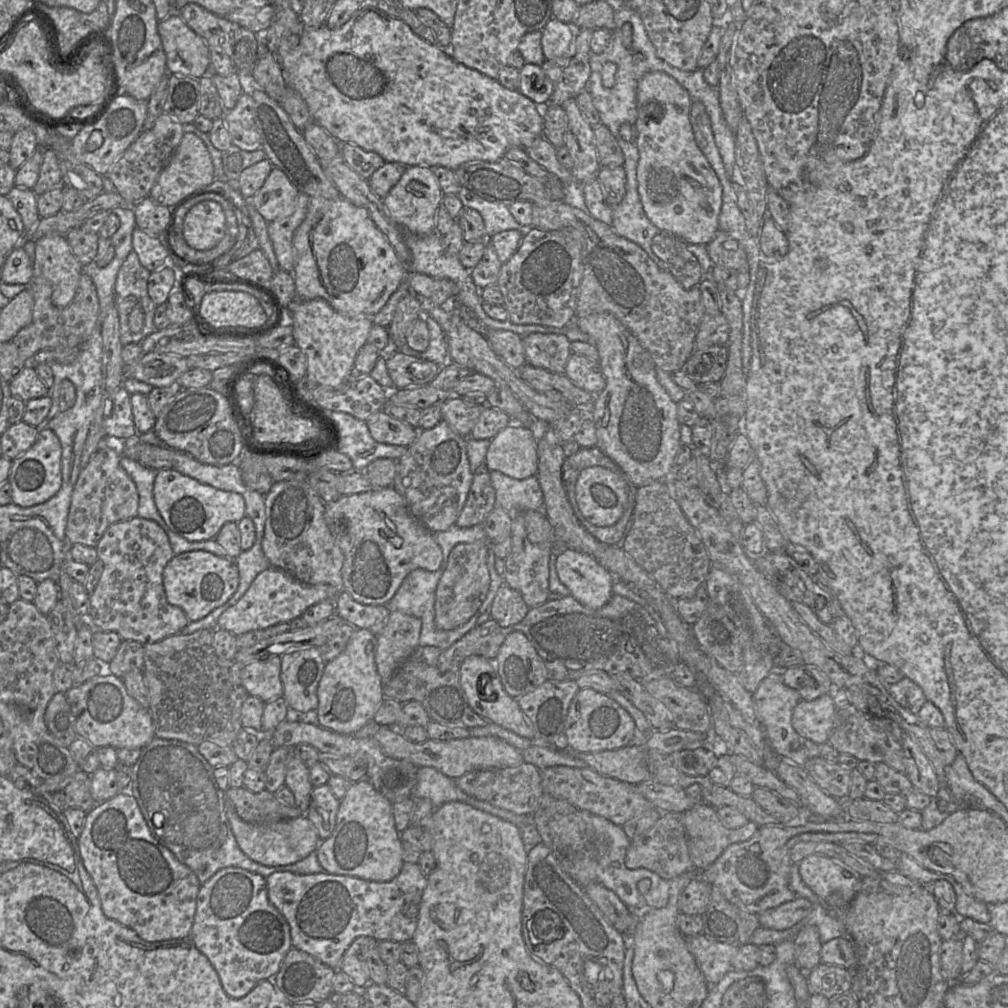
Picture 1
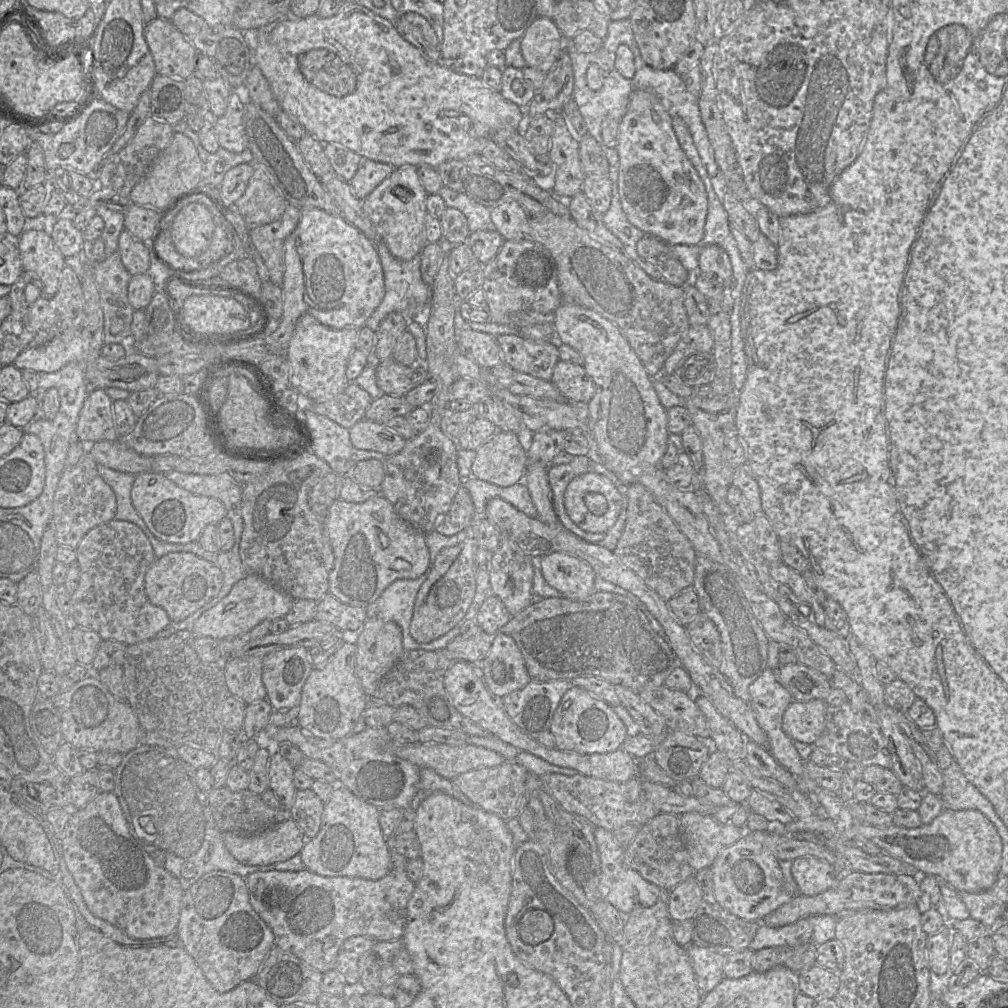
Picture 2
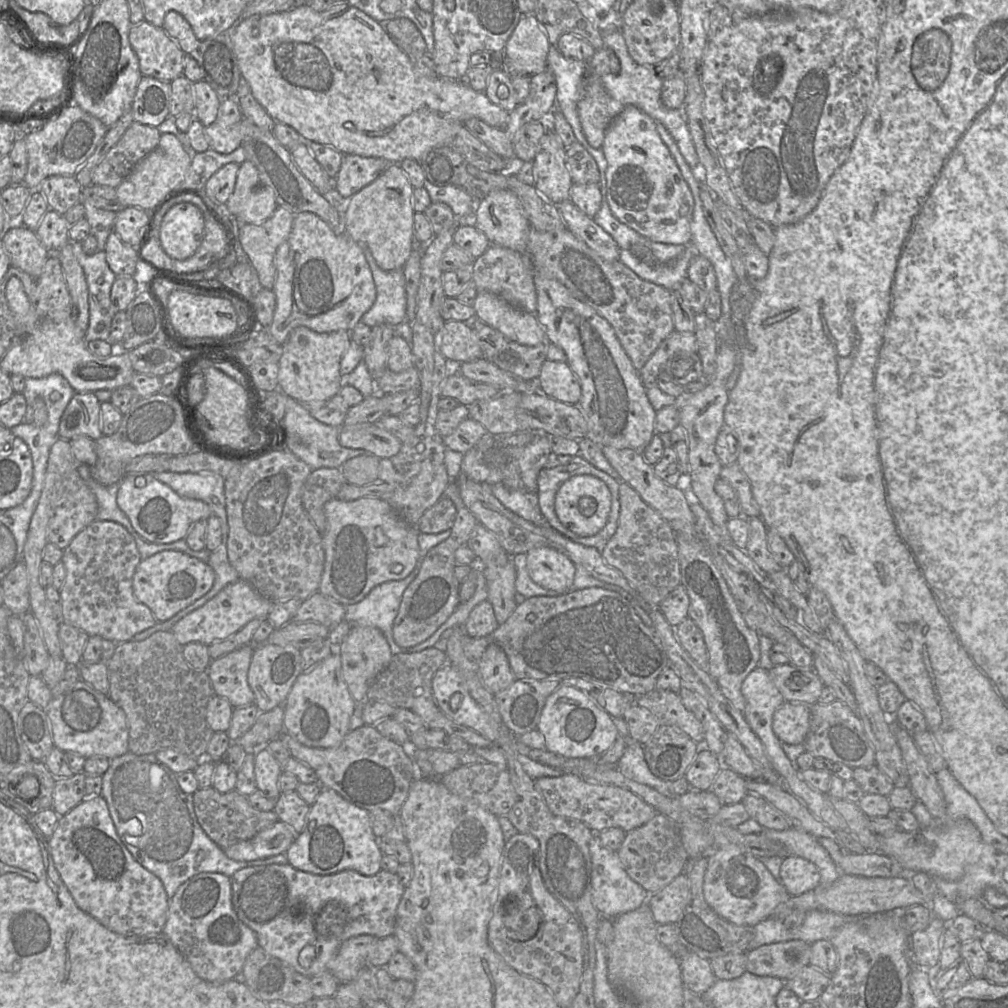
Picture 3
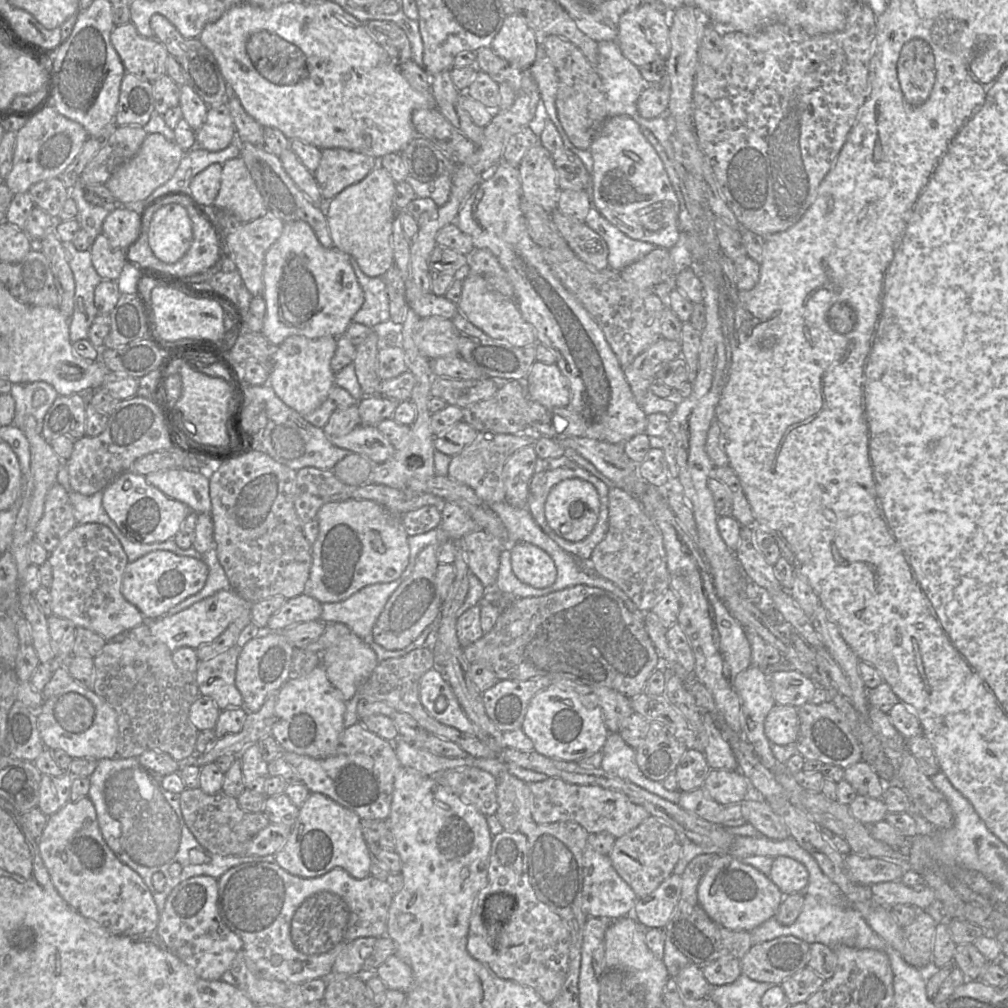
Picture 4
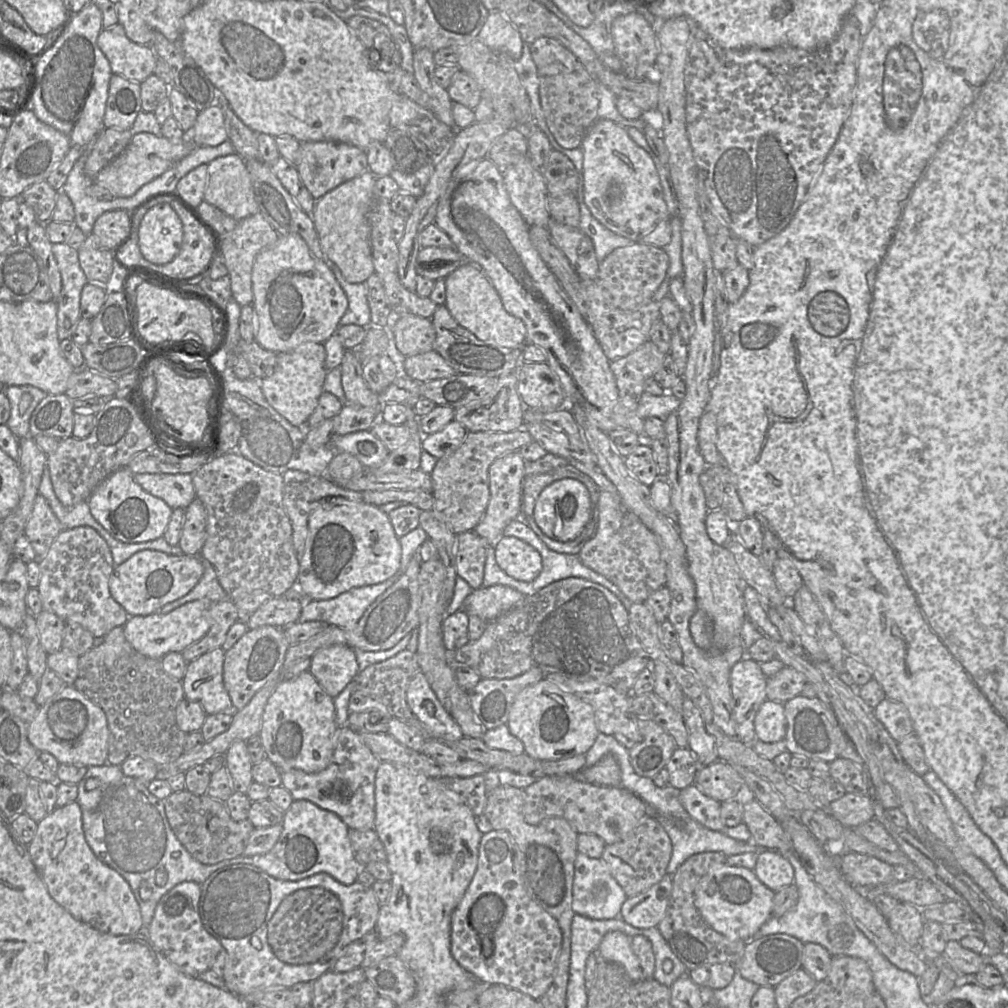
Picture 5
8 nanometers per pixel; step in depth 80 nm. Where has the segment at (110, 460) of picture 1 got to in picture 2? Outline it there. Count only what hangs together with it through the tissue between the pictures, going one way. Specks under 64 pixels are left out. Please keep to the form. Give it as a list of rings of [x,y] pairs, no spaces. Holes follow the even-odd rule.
[[[81,441],[74,444],[70,449],[68,471],[61,474],[53,495],[52,515],[56,543],[73,549],[91,529],[114,520],[117,513],[116,495],[99,474],[99,464],[85,453]]]

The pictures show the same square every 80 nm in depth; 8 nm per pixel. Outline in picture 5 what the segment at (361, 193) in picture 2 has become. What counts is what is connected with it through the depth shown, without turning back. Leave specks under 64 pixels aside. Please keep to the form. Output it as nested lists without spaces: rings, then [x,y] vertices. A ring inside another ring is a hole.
[[[333,141],[301,142],[295,166],[302,182],[315,199],[321,198],[340,184],[361,175],[369,168],[364,149]]]

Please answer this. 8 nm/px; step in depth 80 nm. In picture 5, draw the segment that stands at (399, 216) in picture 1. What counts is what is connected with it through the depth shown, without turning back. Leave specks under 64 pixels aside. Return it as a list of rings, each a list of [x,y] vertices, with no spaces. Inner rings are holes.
[[[370,170],[346,181],[319,199],[310,214],[314,221],[325,258],[332,261],[349,282],[365,282],[375,274],[370,243],[368,214],[377,197],[378,175]]]

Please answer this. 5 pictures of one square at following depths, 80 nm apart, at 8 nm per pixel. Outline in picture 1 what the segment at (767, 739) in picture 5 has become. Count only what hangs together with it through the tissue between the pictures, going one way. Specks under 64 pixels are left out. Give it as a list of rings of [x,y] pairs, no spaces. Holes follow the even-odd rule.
[[[832,694],[815,700],[802,700],[794,708],[791,724],[804,739],[825,744],[834,727],[837,708]]]

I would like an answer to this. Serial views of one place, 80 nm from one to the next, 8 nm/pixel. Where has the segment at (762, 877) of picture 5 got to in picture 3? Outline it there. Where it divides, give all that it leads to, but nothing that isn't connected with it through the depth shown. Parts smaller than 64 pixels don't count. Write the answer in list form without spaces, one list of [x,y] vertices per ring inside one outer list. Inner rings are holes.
[[[787,855],[782,859],[778,879],[790,896],[798,896],[819,886],[820,872],[809,860]]]

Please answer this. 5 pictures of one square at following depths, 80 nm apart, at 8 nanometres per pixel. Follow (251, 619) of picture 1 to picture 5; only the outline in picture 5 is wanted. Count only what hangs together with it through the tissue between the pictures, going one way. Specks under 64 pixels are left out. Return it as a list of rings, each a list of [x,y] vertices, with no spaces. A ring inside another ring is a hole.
[[[200,599],[185,603],[184,605],[165,614],[153,613],[144,616],[130,616],[127,622],[122,626],[125,638],[134,649],[150,658],[160,659],[170,652],[182,652],[189,645],[200,640],[208,632],[210,628],[209,608],[212,602],[216,601],[212,601],[210,599]]]

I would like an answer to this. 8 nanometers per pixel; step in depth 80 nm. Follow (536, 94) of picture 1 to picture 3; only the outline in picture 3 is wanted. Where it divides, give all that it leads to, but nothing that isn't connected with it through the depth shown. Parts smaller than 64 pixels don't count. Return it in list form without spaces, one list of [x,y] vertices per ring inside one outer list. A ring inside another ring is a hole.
[[[494,69],[483,92],[492,103],[510,112],[527,98],[529,90],[529,75],[510,74],[502,69]]]

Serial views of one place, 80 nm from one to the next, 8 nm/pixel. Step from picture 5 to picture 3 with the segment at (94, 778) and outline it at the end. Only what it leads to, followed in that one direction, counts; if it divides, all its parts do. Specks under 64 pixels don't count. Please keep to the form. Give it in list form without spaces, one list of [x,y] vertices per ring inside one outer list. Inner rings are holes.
[[[128,751],[110,759],[110,765],[102,775],[100,794],[107,802],[120,839],[136,861],[161,879],[169,898],[181,884],[200,873],[214,872],[231,877],[248,866],[287,864],[285,854],[247,862],[230,859],[199,825],[192,797],[179,788],[175,776],[155,754],[138,755]],[[200,851],[204,852],[203,860],[197,862]],[[176,865],[184,865],[186,871],[174,875]]]

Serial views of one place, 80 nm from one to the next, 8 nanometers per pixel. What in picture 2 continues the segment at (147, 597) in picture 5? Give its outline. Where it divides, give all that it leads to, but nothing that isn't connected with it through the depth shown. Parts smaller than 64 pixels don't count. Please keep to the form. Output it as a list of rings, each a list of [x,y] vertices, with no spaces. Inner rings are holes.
[[[173,552],[163,555],[148,568],[144,587],[151,603],[163,608],[172,621],[181,621],[202,608],[219,593],[223,584],[220,568],[189,552]]]

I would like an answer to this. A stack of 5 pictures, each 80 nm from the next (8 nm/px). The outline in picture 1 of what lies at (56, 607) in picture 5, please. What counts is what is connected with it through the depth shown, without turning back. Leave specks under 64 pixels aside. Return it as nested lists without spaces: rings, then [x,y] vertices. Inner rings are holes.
[[[138,517],[115,523],[105,531],[95,549],[97,551],[98,559],[103,563],[103,572],[96,588],[89,594],[89,618],[94,627],[101,629],[103,632],[117,633],[123,640],[136,641],[141,644],[158,642],[166,637],[181,634],[181,631],[186,627],[190,620],[181,608],[170,604],[165,595],[163,587],[163,570],[175,554],[171,548],[168,534],[158,523]]]

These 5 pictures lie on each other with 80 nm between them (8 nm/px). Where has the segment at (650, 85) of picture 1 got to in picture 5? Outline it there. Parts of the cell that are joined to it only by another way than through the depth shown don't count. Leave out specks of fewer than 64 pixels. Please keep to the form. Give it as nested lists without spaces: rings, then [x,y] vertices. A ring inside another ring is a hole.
[[[597,120],[586,133],[580,149],[583,151],[581,189],[583,203],[592,216],[615,234],[636,244],[664,248],[671,241],[671,218],[663,197],[660,177],[652,157],[628,135],[627,128],[610,120]]]

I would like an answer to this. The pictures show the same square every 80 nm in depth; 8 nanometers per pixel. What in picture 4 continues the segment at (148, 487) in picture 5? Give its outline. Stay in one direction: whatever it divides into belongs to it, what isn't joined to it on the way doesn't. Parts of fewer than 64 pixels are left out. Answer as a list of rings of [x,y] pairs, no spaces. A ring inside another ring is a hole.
[[[169,469],[150,473],[146,481],[166,496],[186,504],[193,512],[210,513],[209,476],[186,469]]]

